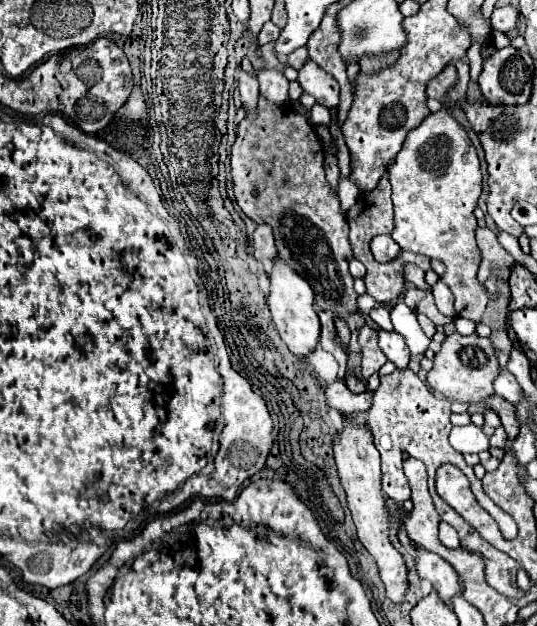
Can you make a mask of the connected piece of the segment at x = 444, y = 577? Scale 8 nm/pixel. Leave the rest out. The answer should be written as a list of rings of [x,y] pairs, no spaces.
[[[417,546],[417,570],[419,576],[429,580],[433,584],[433,588],[437,590],[439,598],[449,604],[453,596],[459,594],[459,576],[453,570],[451,564],[445,564],[445,560],[441,560],[441,556],[431,554],[429,550]]]

